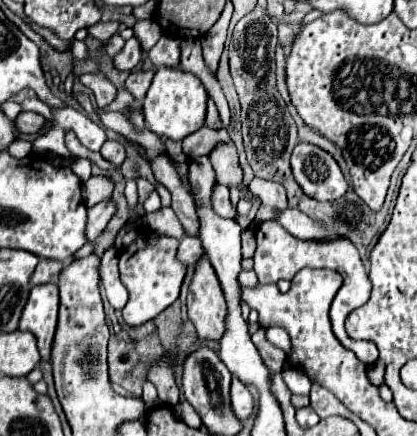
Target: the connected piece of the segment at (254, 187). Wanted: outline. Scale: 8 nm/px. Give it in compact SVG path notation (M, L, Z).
M253 179L249 183L249 189L261 199L261 207L257 211L255 223L261 223L265 219L273 219L275 209L285 209L287 207L287 197L285 189L281 183L275 181L265 181L265 179Z

